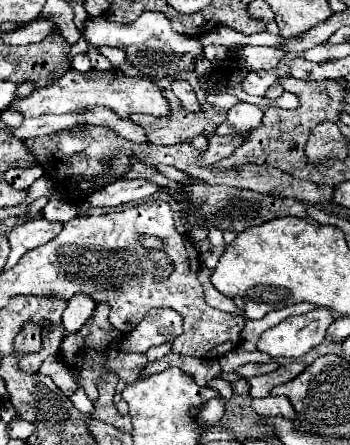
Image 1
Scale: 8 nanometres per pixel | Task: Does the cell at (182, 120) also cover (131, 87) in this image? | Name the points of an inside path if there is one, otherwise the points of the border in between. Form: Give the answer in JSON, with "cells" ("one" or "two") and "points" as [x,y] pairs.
{"cells":"two","points":[[129,118],[135,113],[149,114],[157,117],[169,114],[168,101],[162,96],[160,87],[156,86],[149,78]]}

